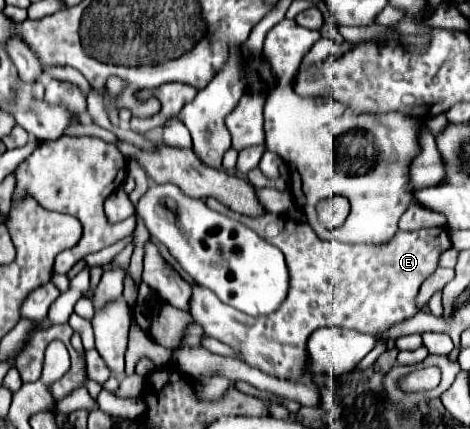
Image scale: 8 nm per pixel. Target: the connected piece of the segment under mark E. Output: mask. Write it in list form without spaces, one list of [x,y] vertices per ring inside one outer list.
[[[216,199],[206,201],[208,207],[252,227],[262,239],[276,245],[284,253],[290,271],[290,291],[284,305],[280,305],[280,311],[264,317],[250,317],[224,305],[212,291],[196,285],[192,289],[190,311],[208,337],[238,349],[242,361],[248,365],[282,379],[306,377],[306,341],[308,335],[320,327],[336,325],[346,329],[386,329],[398,321],[410,319],[416,313],[414,297],[422,281],[438,267],[438,257],[450,249],[446,227],[396,231],[390,241],[378,245],[346,245],[320,239],[308,223],[300,223],[284,215],[264,213],[258,217],[248,217],[230,211]]]

